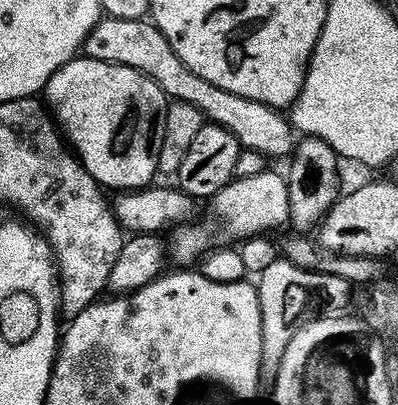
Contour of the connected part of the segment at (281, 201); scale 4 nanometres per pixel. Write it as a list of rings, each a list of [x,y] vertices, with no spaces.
[[[272,170],[253,174],[249,177],[235,177],[216,195],[211,197],[210,204],[224,227],[228,236],[247,238],[267,233],[267,228],[280,228],[288,224],[290,198],[288,197],[288,182],[283,175]]]

